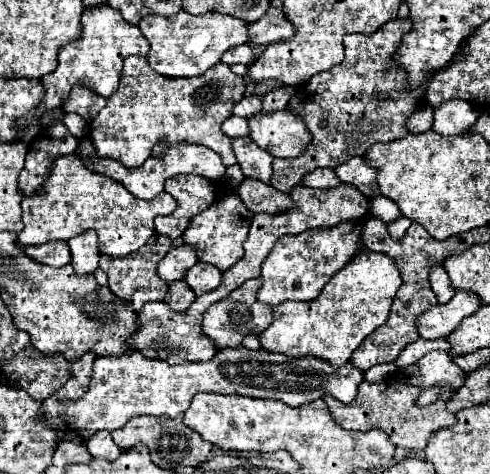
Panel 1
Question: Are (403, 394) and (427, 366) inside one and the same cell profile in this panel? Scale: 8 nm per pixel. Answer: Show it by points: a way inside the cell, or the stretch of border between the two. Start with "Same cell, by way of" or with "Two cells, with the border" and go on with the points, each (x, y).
Two cells, with the border (401, 380), (403, 384), (419, 387), (419, 395), (418, 398), (415, 400), (416, 405), (426, 406), (430, 405), (430, 403), (433, 403)

